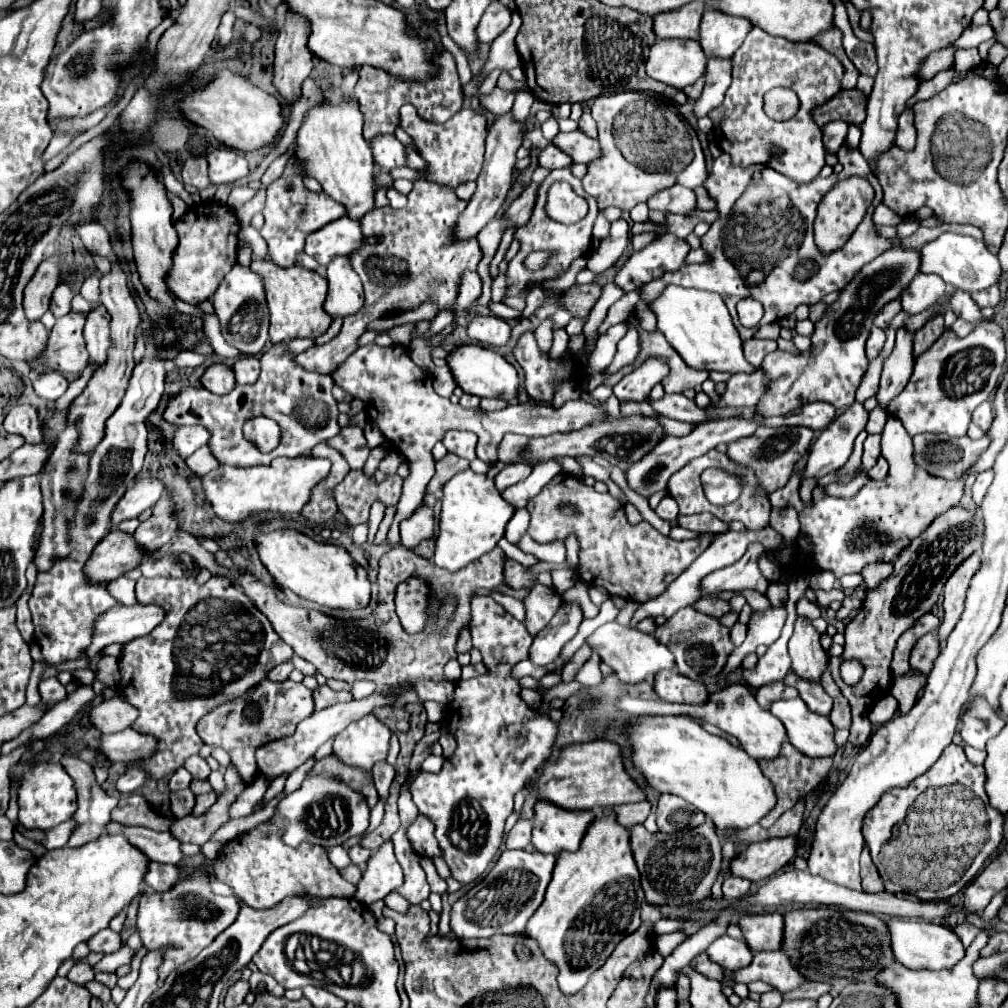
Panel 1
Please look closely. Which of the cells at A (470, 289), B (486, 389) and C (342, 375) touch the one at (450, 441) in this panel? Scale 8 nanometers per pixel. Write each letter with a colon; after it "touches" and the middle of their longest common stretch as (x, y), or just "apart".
A: apart
B: apart
C: touches (465, 430)

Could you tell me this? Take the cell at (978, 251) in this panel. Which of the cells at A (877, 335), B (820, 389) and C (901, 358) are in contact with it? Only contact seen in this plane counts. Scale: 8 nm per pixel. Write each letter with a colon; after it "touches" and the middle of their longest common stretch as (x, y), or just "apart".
A: apart
B: touches (919, 260)
C: apart

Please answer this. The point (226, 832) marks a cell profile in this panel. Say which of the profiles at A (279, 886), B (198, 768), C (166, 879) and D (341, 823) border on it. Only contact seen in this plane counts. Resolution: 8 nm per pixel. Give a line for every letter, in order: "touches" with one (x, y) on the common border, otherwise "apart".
A: touches (246, 831)
B: apart
C: apart
D: touches (276, 806)

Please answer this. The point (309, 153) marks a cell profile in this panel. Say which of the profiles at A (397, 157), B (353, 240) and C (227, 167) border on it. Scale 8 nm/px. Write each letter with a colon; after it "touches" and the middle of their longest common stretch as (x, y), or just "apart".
A: touches (373, 155)
B: touches (352, 218)
C: apart

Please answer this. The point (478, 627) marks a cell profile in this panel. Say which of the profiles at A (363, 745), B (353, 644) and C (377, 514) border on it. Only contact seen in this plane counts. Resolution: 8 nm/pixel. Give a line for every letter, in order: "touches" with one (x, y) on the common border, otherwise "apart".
A: apart
B: touches (469, 609)
C: apart

